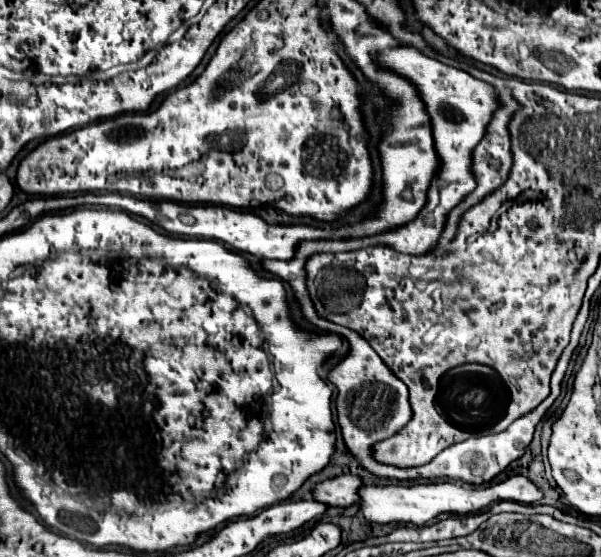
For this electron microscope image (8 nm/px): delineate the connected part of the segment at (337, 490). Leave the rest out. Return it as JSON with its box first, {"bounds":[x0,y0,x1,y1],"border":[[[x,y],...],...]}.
{"bounds":[312,475,362,507],"border":[[[340,475],[334,479],[326,479],[324,483],[318,483],[312,491],[312,497],[316,501],[322,501],[326,505],[340,505],[348,507],[358,503],[358,491],[362,487],[362,479],[356,475]]]}

